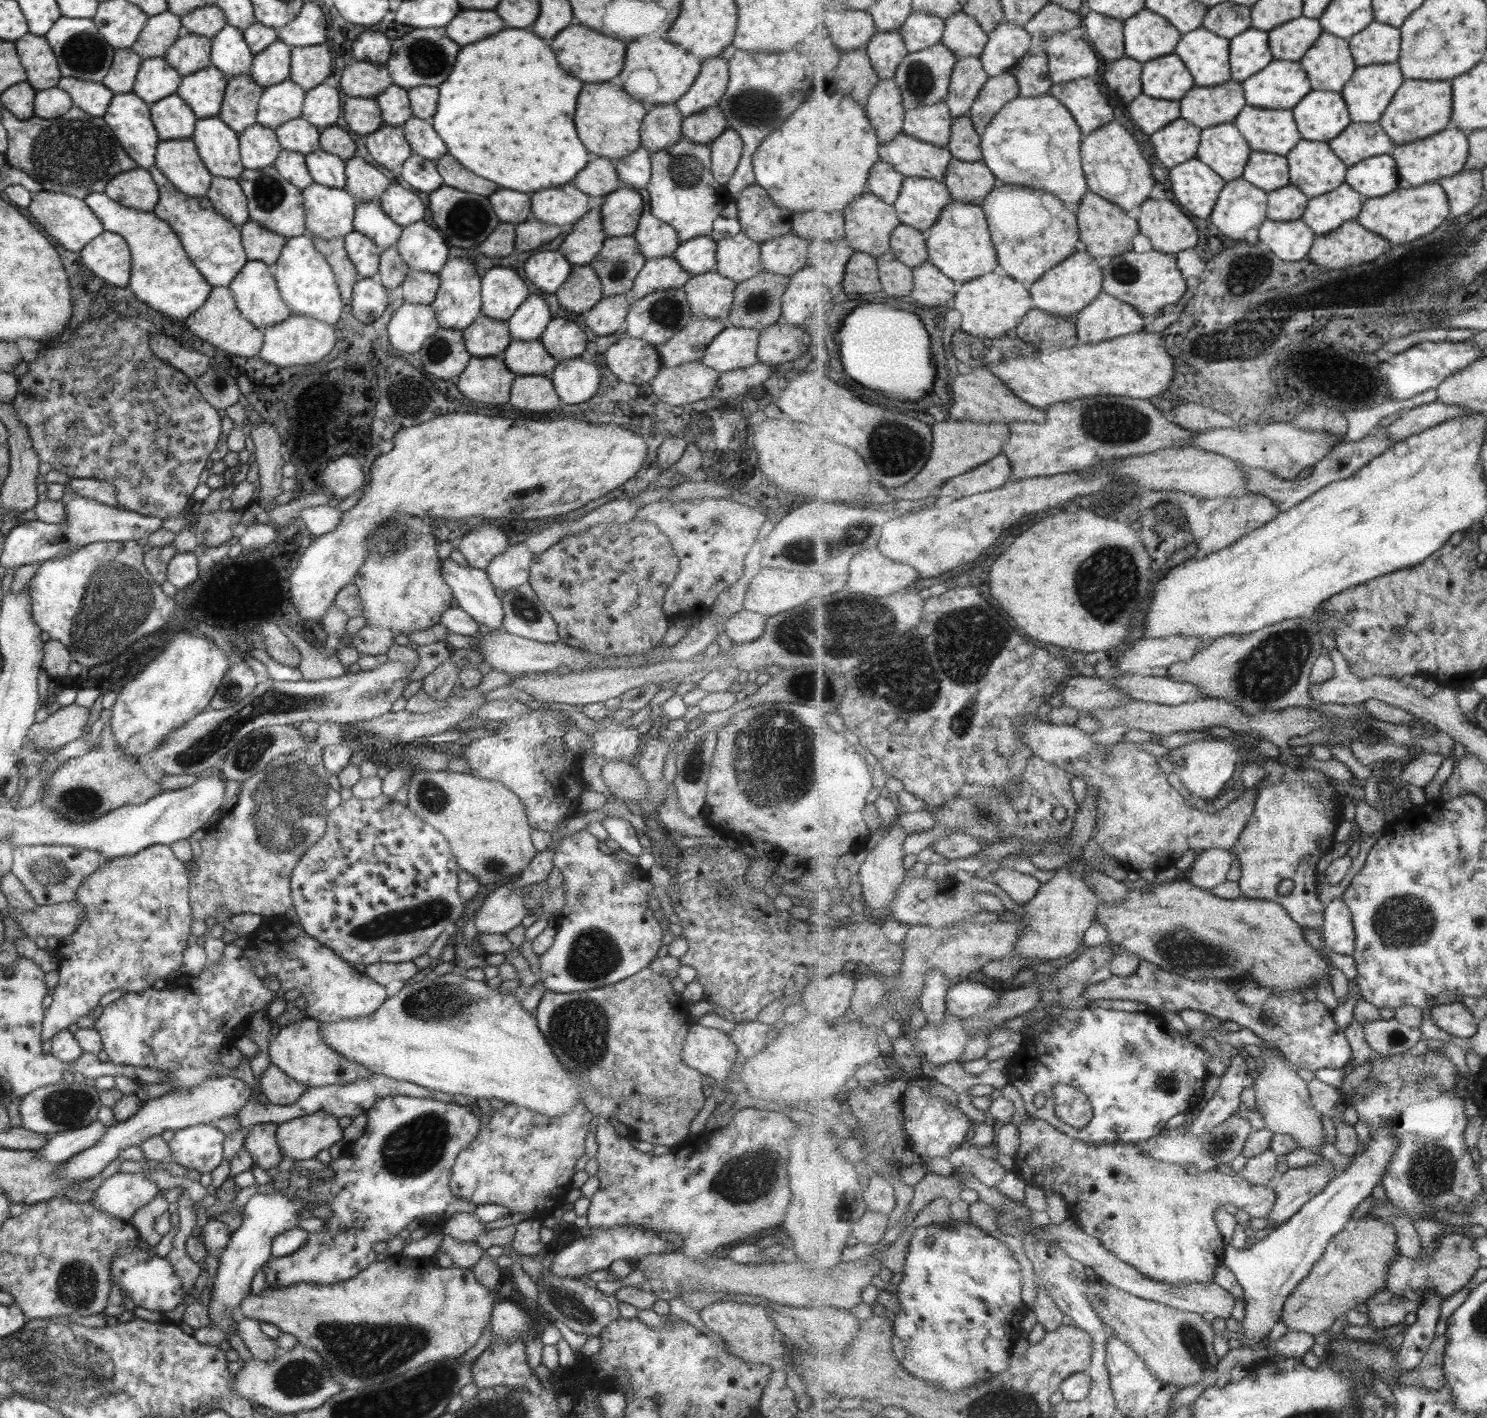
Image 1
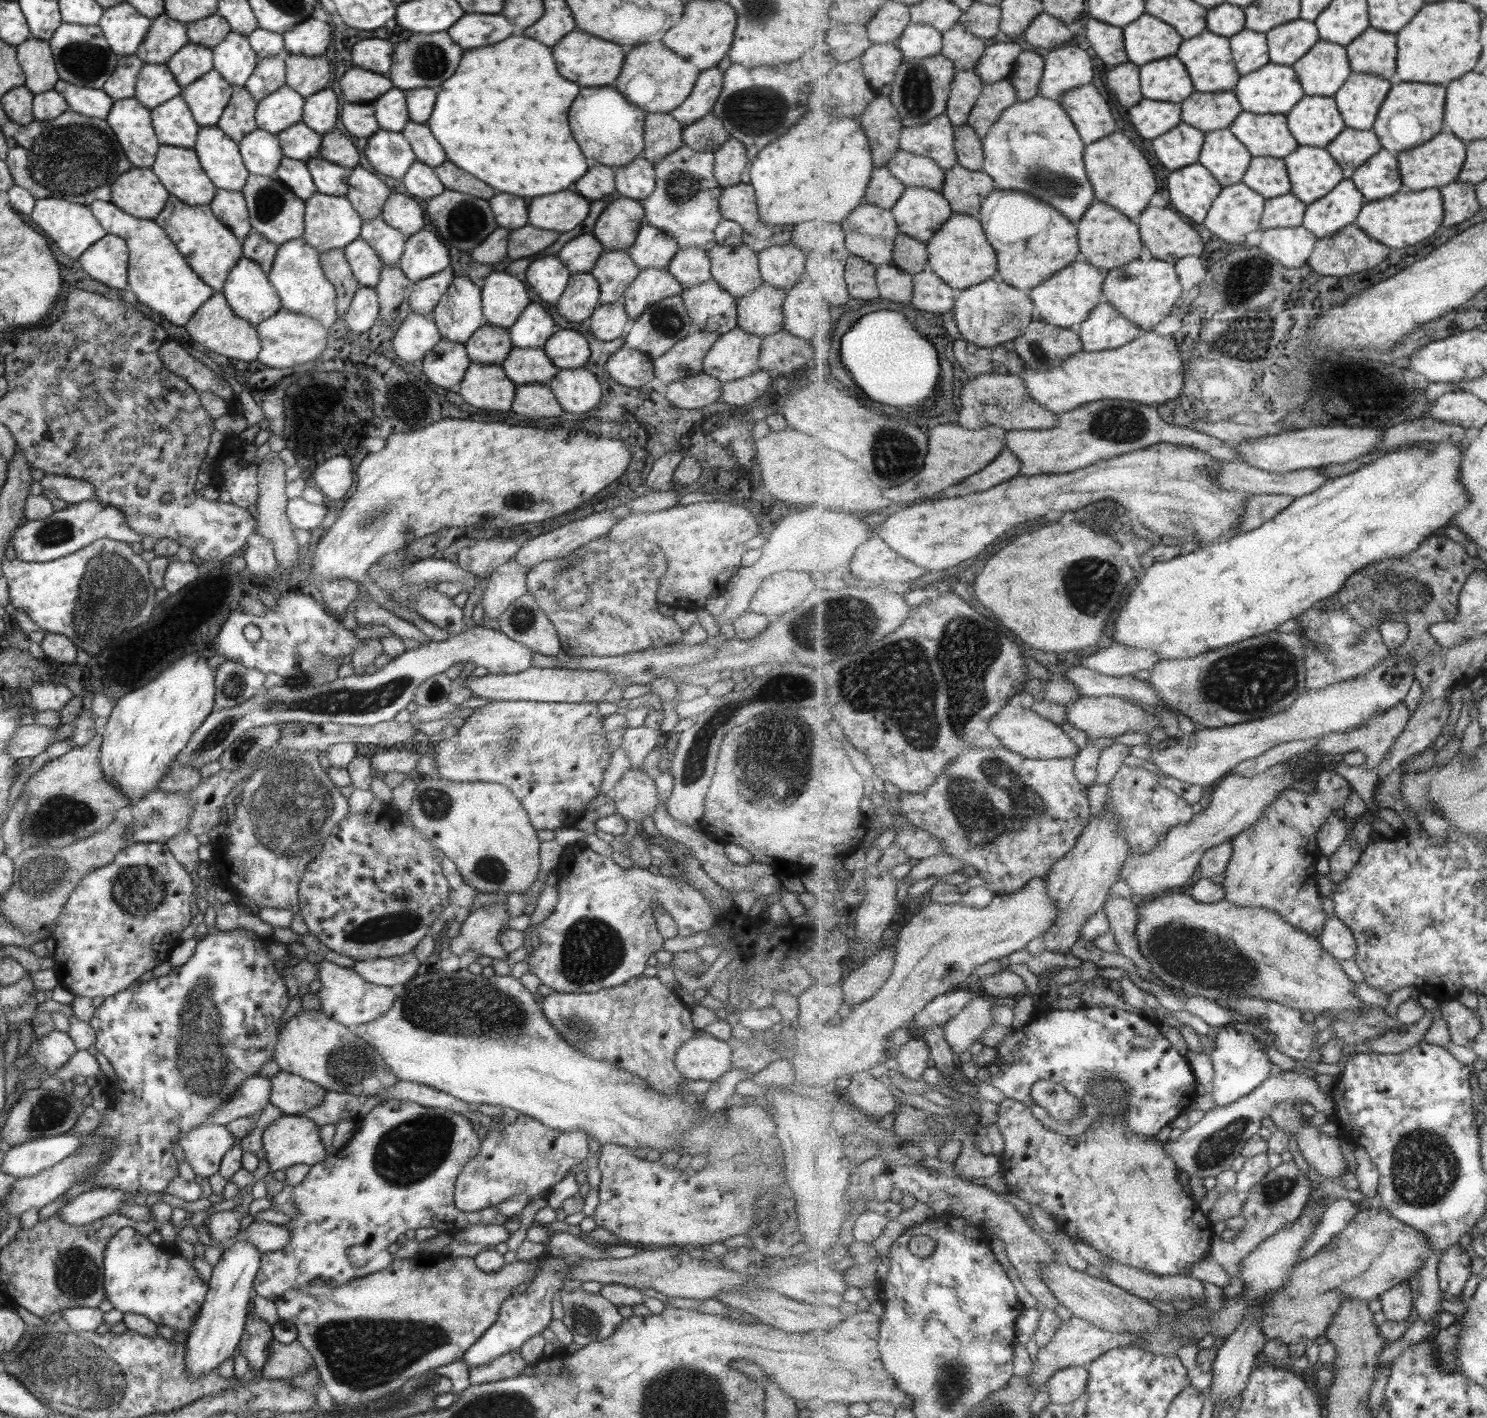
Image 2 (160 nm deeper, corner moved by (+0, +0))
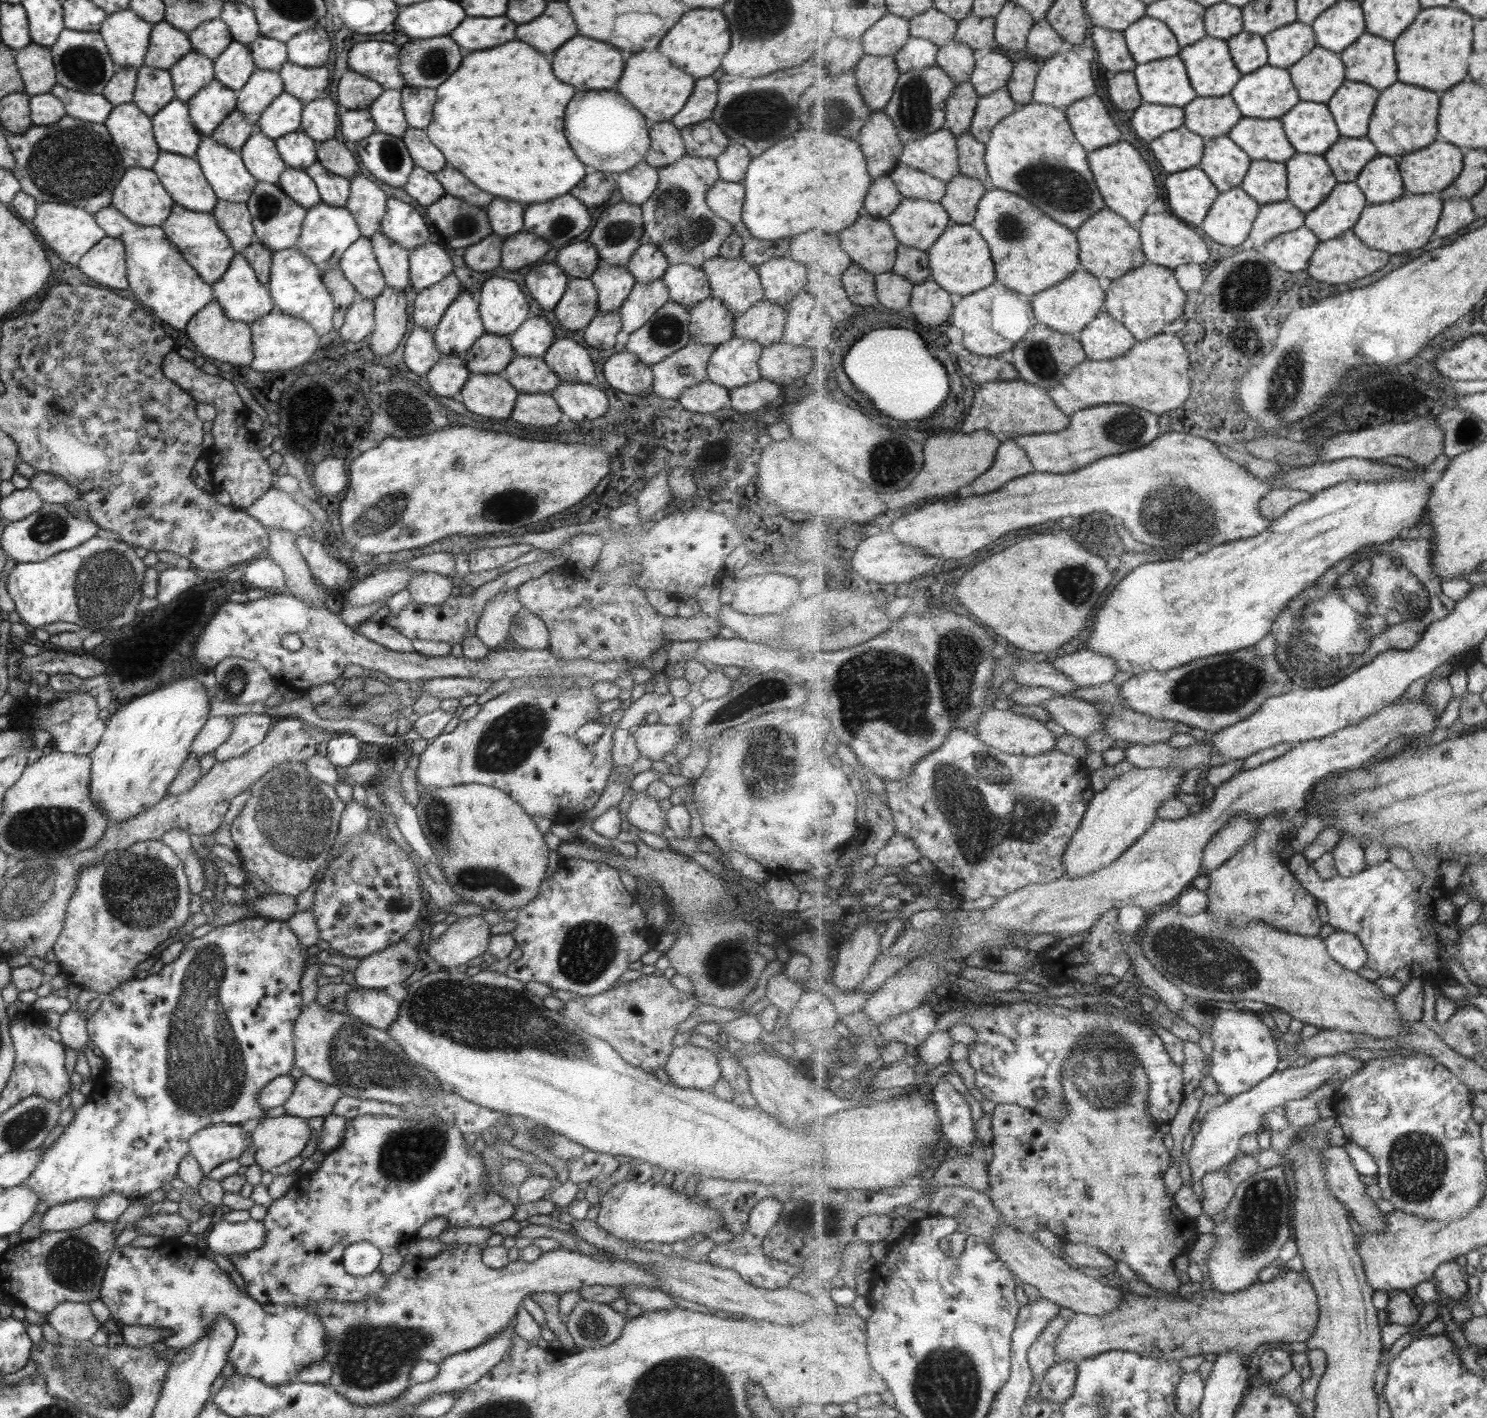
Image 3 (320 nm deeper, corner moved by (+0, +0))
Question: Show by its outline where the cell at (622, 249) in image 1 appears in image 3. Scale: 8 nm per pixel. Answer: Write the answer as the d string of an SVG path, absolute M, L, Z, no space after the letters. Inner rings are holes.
M599 262L589 280L596 288L597 306L601 313L617 312L636 283L625 267L609 266L602 262Z

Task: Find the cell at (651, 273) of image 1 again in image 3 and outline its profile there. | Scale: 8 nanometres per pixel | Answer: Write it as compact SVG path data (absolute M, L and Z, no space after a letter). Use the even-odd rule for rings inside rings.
M662 279L636 282L617 310L620 316L620 330L627 334L635 332L667 301L669 301L668 290Z

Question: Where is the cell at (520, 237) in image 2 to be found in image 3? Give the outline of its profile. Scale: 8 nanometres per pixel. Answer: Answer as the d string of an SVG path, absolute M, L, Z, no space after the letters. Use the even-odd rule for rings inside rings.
M519 232L504 238L500 252L500 266L503 270L519 270L535 264L550 249L541 237Z

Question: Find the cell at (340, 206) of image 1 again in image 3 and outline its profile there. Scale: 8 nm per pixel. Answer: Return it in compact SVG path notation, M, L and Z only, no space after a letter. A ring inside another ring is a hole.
M320 202L306 211L297 247L299 252L306 256L321 272L326 268L338 266L341 255L345 249L360 237L360 232L355 225L353 216L346 207L335 208L332 205Z

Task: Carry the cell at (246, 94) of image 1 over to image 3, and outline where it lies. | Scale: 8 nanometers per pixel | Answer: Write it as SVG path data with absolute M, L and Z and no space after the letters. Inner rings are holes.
M237 110L230 112L210 136L215 144L228 148L239 155L239 149L253 132L253 126L245 122L244 116Z

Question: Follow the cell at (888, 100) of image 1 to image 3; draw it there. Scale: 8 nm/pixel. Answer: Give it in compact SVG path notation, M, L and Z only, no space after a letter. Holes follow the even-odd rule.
M884 110L873 111L857 141L868 159L868 171L875 179L890 174L904 151L896 124Z

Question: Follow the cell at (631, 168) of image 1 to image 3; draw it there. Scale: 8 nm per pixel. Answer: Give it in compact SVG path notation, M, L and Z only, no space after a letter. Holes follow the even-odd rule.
M644 160L633 168L617 174L617 188L622 201L638 207L652 196L657 181L657 169L649 166Z

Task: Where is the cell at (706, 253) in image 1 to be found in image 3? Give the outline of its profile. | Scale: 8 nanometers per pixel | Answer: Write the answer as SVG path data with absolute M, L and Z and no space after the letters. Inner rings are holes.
M669 264L662 276L669 300L690 309L710 296L710 286L700 267L690 264Z

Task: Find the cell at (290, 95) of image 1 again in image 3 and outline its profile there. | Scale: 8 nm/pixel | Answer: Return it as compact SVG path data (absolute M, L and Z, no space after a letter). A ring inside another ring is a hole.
M283 92L261 113L257 124L258 130L272 141L295 132L300 128L302 108L300 100Z

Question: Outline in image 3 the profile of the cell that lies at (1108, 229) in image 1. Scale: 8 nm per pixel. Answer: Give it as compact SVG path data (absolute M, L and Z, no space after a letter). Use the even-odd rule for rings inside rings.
M1109 207L1092 216L1076 231L1080 241L1081 267L1095 276L1104 276L1111 281L1121 278L1129 271L1146 264L1140 229L1133 228L1129 221Z

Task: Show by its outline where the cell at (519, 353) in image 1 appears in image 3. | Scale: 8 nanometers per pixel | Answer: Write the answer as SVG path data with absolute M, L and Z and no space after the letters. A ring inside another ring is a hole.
M514 355L504 368L502 375L518 393L523 394L536 392L550 394L560 382L542 358L529 356Z

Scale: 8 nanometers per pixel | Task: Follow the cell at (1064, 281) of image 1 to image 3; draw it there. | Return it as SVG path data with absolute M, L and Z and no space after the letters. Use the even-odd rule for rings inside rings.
M1079 268L1063 282L1039 292L1032 298L1036 321L1065 334L1078 335L1097 318L1099 308L1105 304L1105 290L1101 288L1097 276L1084 268Z

